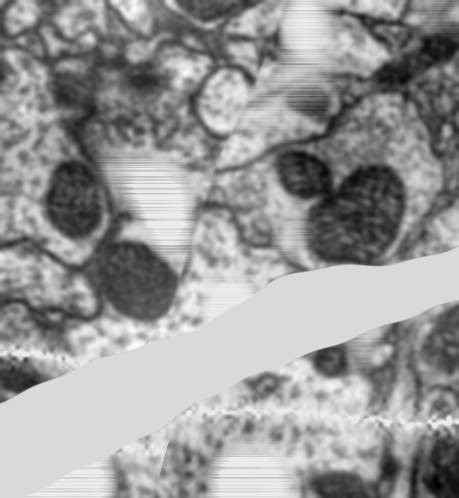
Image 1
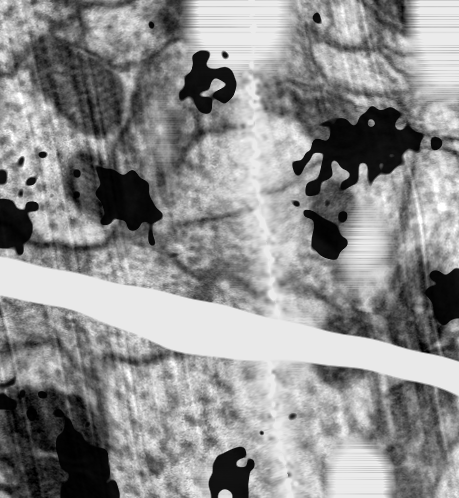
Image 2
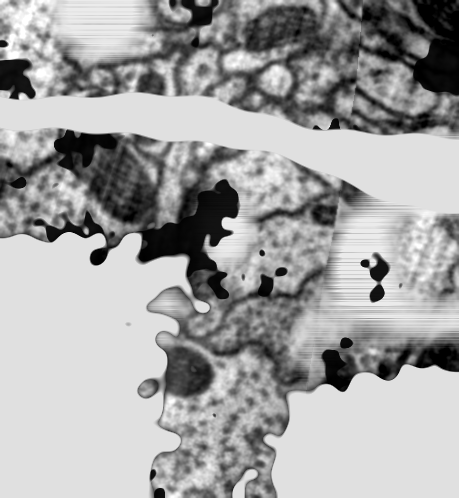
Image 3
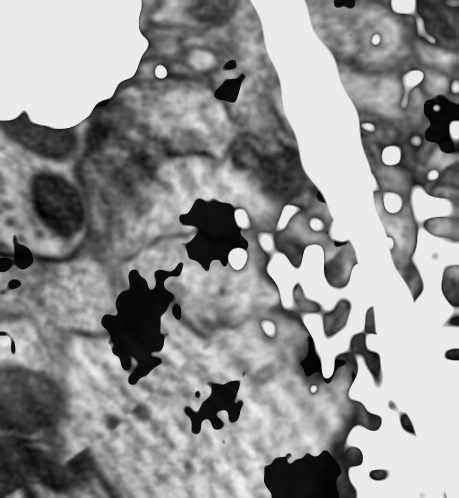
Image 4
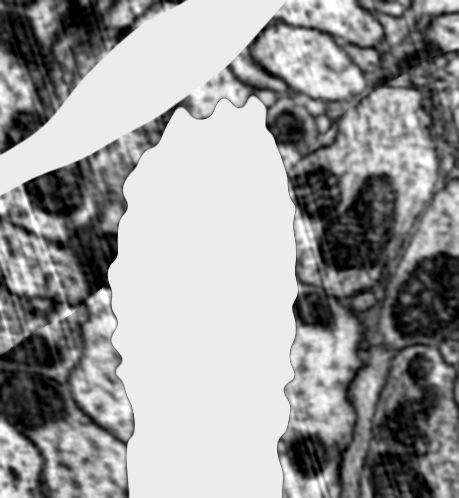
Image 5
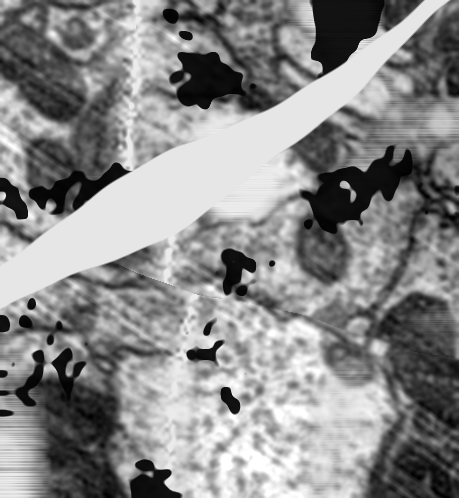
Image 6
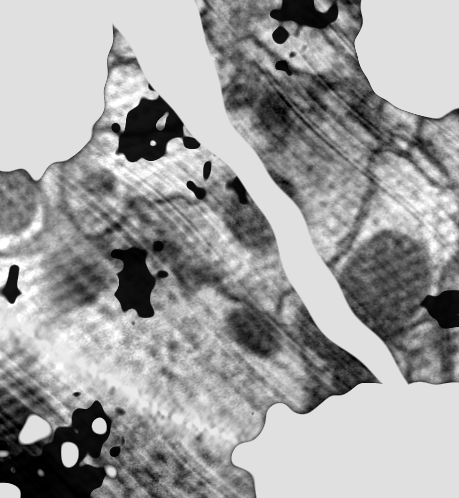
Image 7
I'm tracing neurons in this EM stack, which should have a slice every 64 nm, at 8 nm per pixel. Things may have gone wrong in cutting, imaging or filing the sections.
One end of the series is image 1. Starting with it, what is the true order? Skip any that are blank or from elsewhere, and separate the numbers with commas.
1, 5, 3, 7, 6, 4, 2

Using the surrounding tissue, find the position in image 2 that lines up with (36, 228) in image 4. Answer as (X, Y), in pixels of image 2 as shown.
(67, 212)

